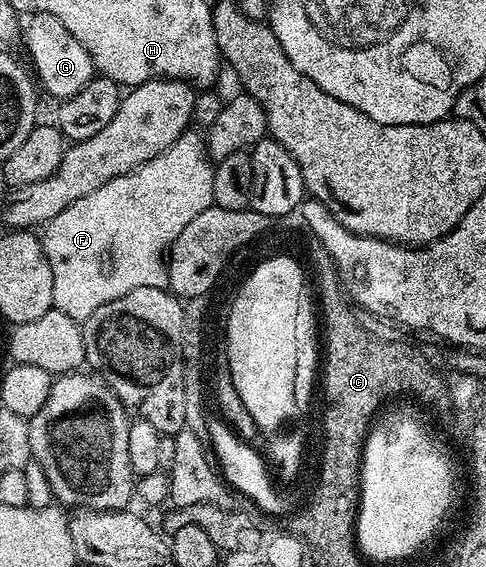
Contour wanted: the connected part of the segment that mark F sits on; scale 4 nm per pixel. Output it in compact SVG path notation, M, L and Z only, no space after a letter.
M194 131L183 133L164 153L157 155L153 159L149 159L149 163L145 163L141 167L137 167L117 179L109 179L109 183L97 187L97 191L89 191L89 195L77 199L77 203L69 203L69 207L65 207L65 211L61 211L61 215L57 215L52 221L48 221L46 225L42 226L41 240L43 250L49 259L49 267L53 271L54 308L65 311L65 315L69 315L69 319L82 323L87 320L89 315L93 315L93 311L97 311L97 307L101 307L113 299L121 299L121 295L129 295L129 291L137 291L137 287L168 288L167 267L171 246L177 237L181 235L181 231L189 223L193 223L193 219L197 219L197 215L201 215L201 211L212 208L215 204L215 200L213 199L215 165L207 152L207 143L204 134L199 131L195 132L197 133L194 133Z

